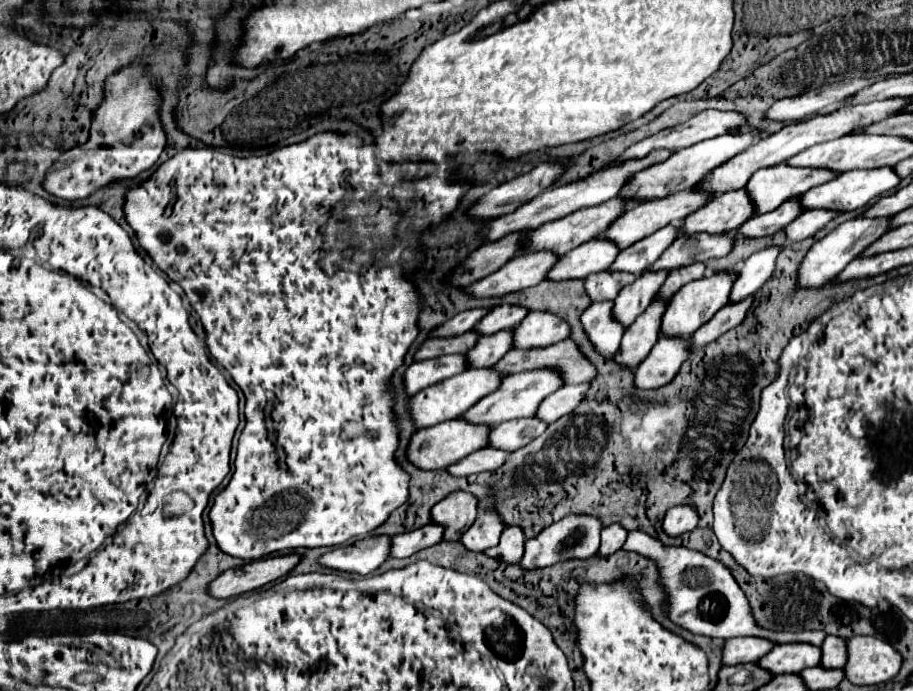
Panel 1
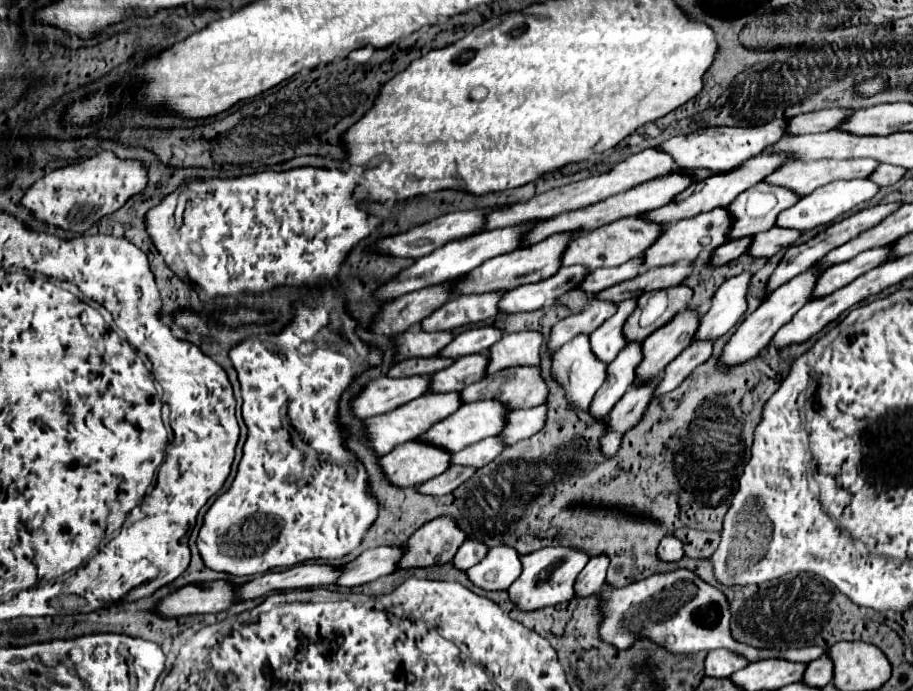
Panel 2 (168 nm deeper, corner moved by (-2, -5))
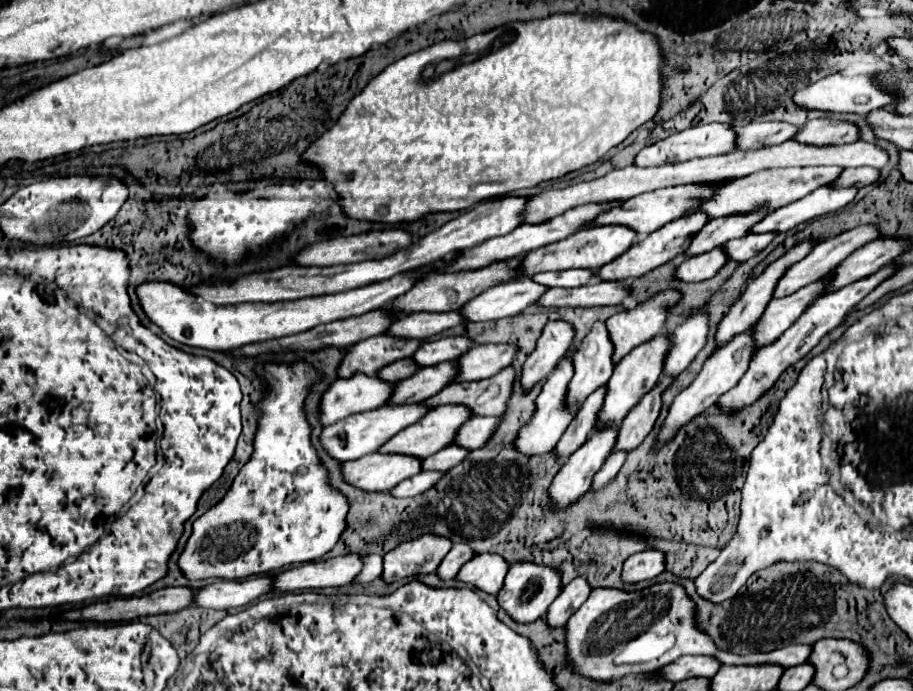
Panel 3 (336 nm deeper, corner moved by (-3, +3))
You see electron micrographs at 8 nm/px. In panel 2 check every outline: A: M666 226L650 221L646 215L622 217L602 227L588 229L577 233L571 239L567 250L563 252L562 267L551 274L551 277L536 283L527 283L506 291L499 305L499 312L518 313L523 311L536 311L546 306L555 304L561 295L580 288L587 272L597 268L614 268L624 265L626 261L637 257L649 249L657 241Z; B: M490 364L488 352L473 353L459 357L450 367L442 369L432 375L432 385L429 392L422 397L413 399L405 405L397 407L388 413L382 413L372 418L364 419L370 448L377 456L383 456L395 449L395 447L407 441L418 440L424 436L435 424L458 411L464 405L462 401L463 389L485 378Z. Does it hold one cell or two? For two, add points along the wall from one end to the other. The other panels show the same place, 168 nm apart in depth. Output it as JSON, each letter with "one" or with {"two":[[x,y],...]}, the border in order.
{"A":{"two":[[562,266],[582,264],[589,270]]},"B":{"two":[[429,392],[449,392],[453,390],[461,392]]}}

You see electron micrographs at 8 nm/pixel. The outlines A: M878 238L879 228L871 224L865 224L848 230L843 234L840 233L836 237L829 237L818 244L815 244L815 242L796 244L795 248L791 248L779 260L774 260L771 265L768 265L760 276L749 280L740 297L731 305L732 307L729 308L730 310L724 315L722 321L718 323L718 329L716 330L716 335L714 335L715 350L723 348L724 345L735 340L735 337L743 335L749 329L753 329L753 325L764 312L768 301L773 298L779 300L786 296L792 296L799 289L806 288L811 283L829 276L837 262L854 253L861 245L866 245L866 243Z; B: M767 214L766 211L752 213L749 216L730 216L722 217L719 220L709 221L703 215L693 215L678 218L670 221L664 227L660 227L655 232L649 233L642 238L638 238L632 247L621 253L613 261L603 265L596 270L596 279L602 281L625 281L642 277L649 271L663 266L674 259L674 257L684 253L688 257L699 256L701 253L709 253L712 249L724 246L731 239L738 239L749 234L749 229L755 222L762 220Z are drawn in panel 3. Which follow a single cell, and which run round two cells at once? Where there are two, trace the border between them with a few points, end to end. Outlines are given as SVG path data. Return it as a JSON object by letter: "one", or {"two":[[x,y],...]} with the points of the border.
{"A":{"two":[[814,243],[802,258],[791,264],[779,277],[772,289],[772,298]]},"B":{"two":[[709,221],[688,242],[683,252]]}}

